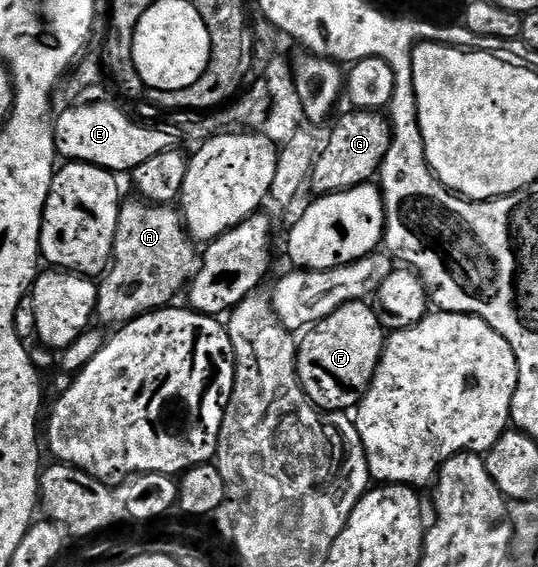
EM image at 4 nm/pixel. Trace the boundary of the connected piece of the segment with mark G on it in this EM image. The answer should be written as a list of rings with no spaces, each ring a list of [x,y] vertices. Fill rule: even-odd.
[[[354,109],[351,114],[345,114],[337,122],[337,127],[329,134],[329,143],[324,143],[323,149],[318,153],[317,162],[313,166],[311,186],[317,189],[318,195],[338,194],[340,190],[350,190],[356,186],[372,183],[378,177],[383,160],[393,139],[391,123],[384,113],[372,110]]]

